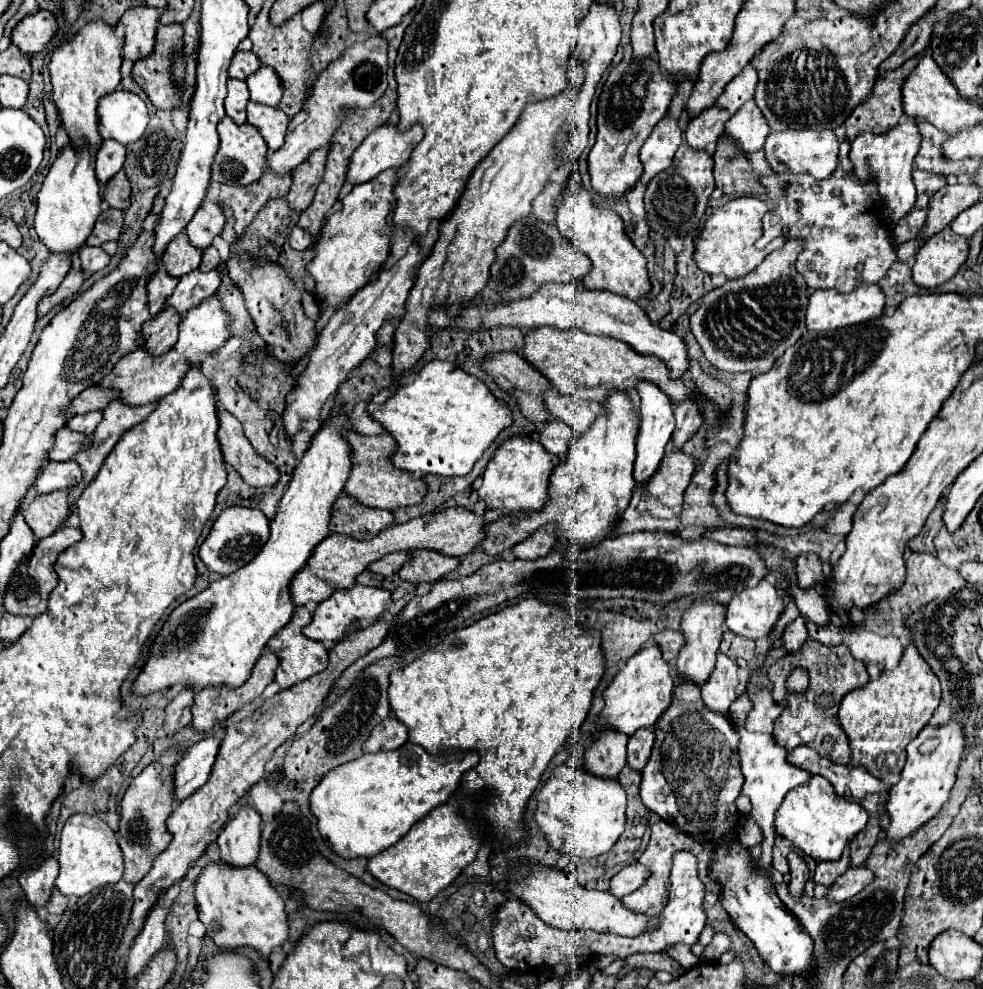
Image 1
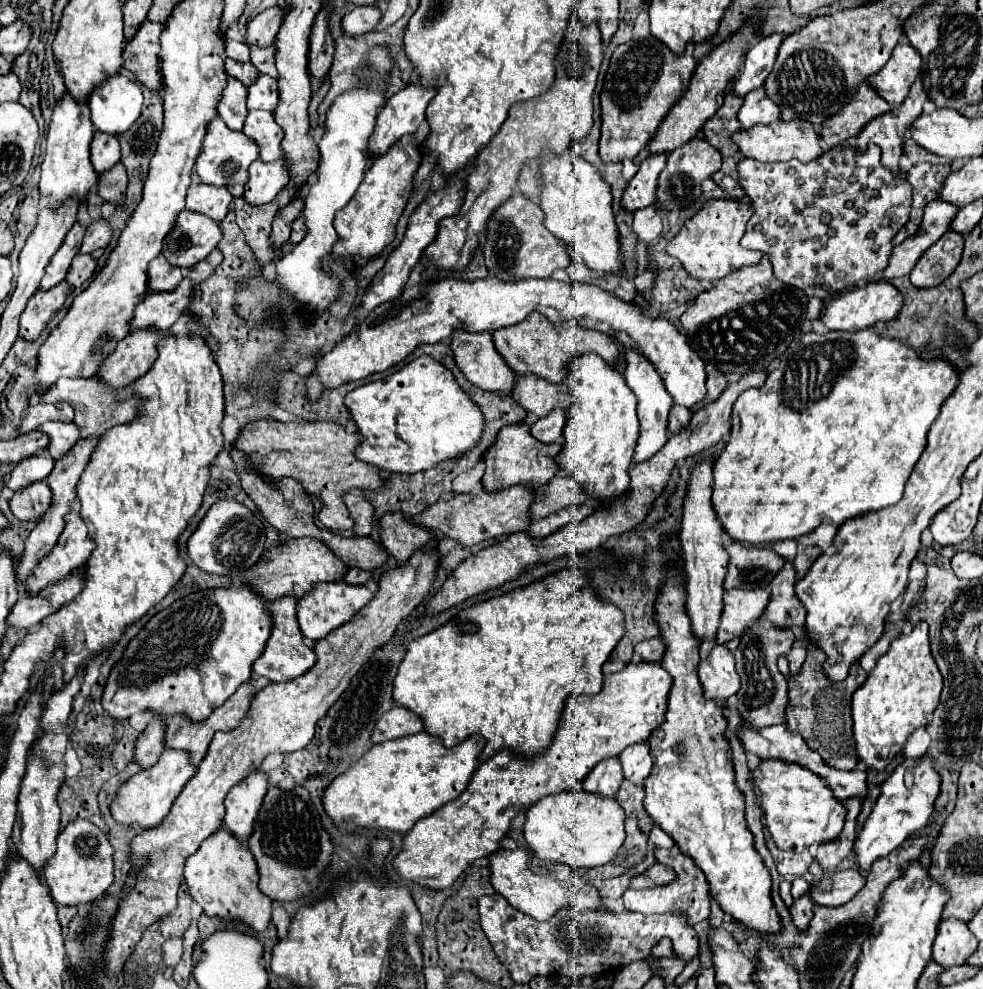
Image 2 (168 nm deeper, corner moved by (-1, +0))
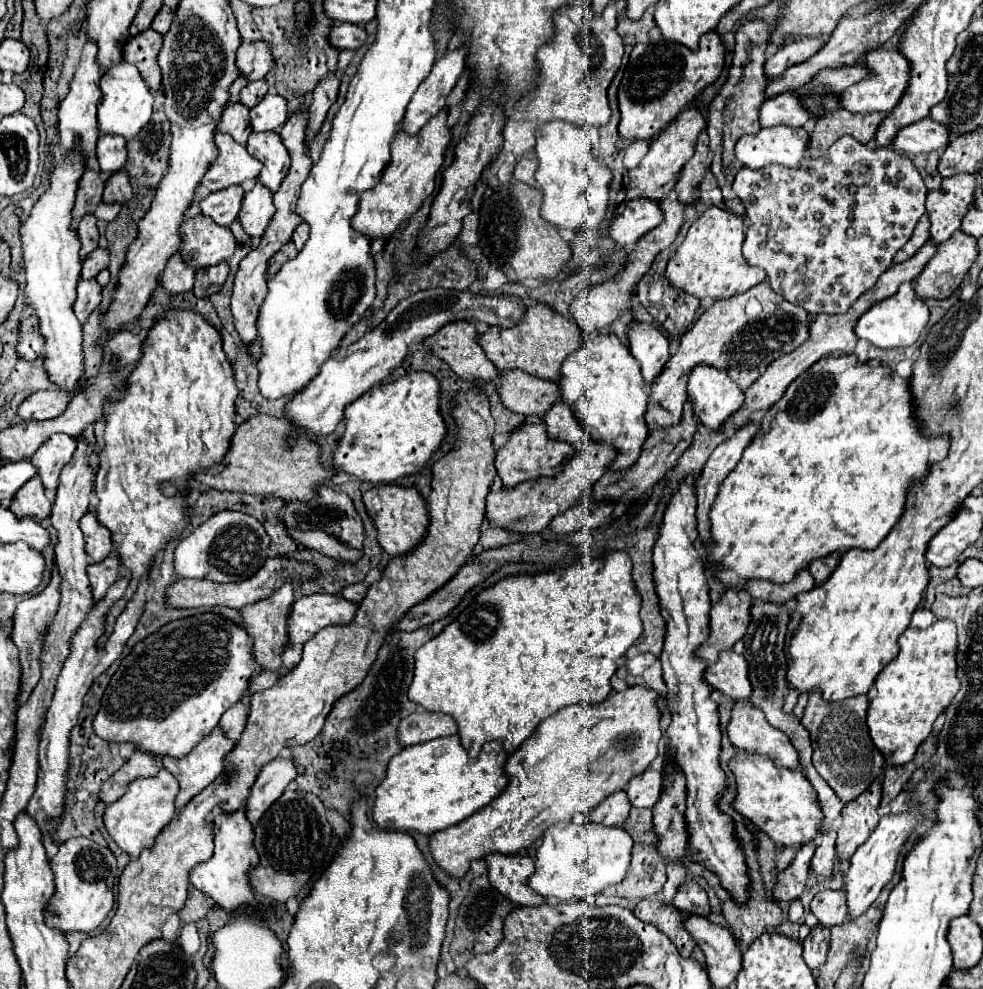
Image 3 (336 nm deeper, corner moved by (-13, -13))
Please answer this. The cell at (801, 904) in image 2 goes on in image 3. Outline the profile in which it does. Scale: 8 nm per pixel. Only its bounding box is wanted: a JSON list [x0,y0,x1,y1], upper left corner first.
[802,924,830,970]

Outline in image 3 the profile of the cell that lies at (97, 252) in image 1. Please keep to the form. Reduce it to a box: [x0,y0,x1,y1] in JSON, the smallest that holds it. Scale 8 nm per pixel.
[74,280,102,324]

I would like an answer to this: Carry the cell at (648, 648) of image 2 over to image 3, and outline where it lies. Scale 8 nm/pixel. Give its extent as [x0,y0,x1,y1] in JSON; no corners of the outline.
[626,654,656,676]

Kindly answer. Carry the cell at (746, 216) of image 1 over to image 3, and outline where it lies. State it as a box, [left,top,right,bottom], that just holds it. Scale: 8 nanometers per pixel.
[666,206,766,300]

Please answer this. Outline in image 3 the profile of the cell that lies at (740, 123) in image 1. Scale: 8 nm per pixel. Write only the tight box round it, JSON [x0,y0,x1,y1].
[760,92,812,126]

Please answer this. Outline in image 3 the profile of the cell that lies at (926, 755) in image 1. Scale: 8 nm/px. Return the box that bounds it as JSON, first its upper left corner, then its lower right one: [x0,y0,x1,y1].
[844,812,922,920]

